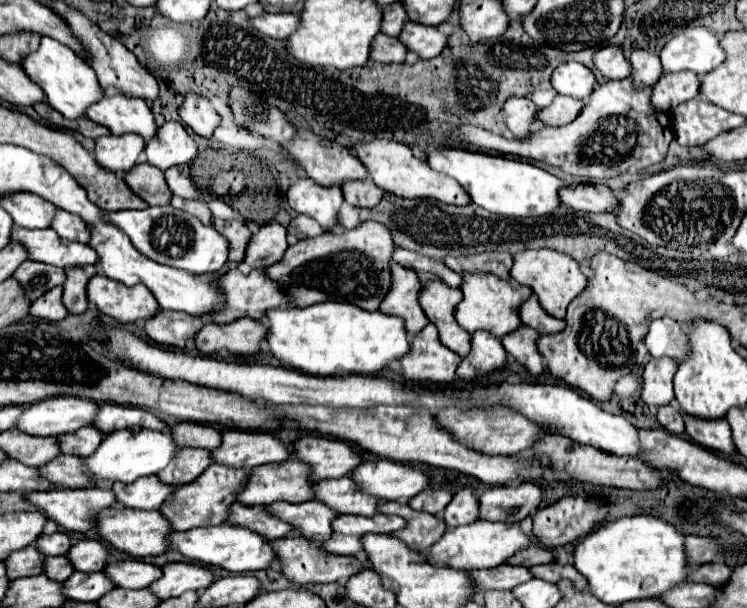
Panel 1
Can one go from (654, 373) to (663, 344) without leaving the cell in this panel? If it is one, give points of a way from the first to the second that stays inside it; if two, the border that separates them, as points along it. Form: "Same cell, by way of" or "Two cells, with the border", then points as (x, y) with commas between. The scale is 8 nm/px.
Two cells, with the border (651, 357), (655, 359), (670, 357), (671, 359), (674, 359), (676, 362), (678, 362)

